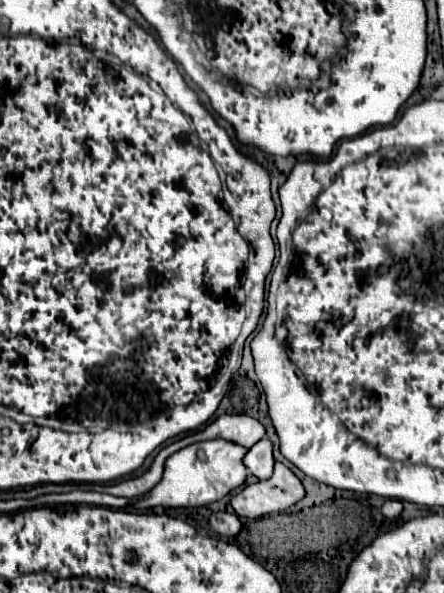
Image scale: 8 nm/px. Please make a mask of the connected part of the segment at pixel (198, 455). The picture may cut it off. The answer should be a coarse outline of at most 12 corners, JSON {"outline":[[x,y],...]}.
{"outline":[[206,440],[174,452],[136,508],[206,506],[248,478],[248,448]]}

